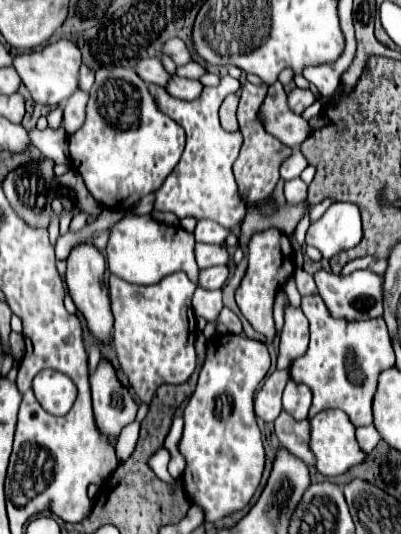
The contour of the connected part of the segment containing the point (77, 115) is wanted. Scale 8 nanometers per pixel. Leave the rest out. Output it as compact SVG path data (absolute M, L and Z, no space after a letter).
M78 89L76 95L72 95L72 99L66 101L64 105L64 119L62 119L62 127L66 131L66 135L72 135L74 131L78 131L84 123L84 107L88 101L88 93Z

